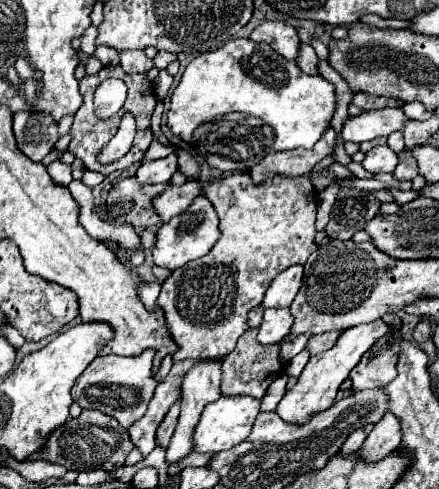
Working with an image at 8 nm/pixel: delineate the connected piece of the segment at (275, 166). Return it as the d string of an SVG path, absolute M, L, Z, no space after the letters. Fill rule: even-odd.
M329 126L311 150L289 150L289 152L269 154L269 158L261 160L257 166L251 166L249 174L257 184L267 180L269 174L285 174L285 176L307 174L315 168L315 164L319 164L325 156L333 152L335 140L337 132Z

